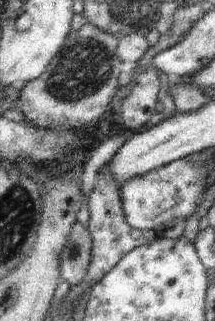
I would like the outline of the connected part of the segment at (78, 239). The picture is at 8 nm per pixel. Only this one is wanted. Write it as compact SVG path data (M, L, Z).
M79 222L73 223L69 228L69 234L65 238L65 244L59 252L59 278L70 286L79 284L89 266L90 236L85 226Z

